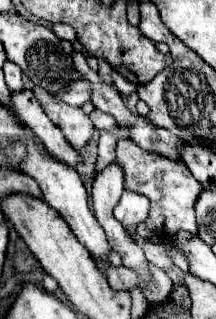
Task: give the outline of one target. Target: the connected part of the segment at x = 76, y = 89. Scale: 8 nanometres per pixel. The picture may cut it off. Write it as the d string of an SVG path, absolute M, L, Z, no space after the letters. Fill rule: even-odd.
M75 80L73 84L69 84L65 90L61 90L59 94L55 94L59 100L67 102L67 104L75 104L81 106L83 102L91 100L91 86L85 80Z

